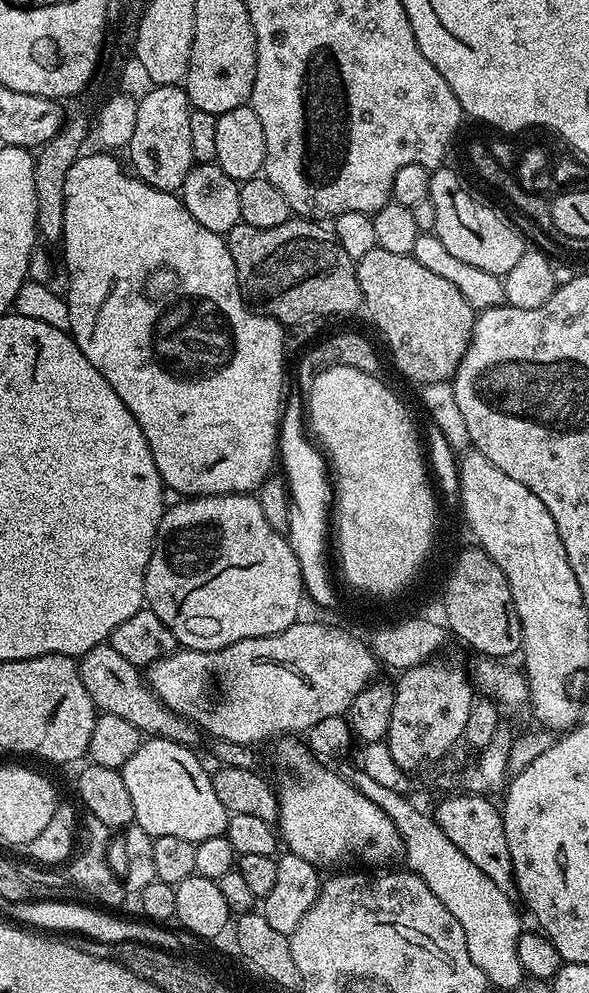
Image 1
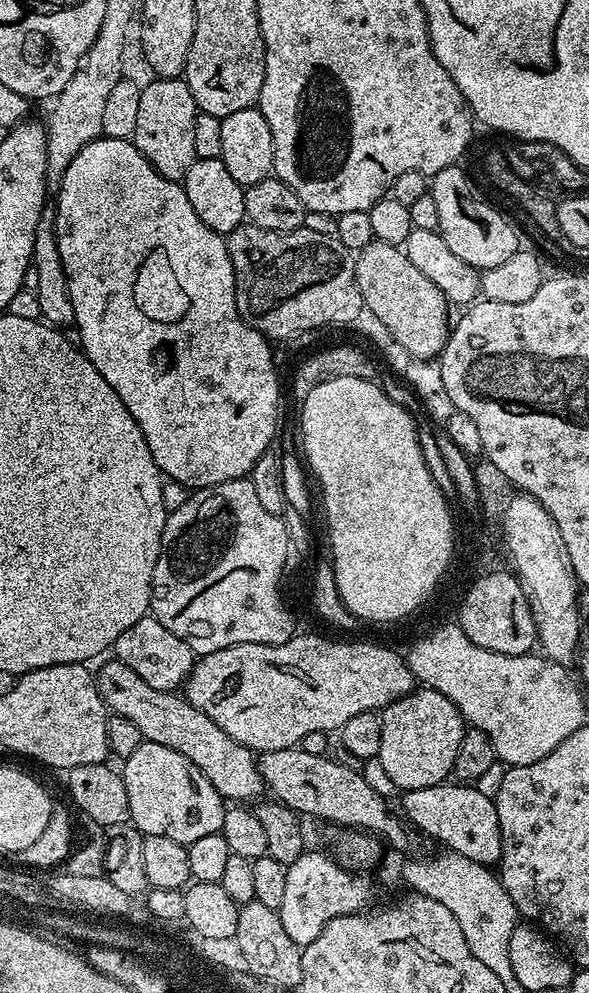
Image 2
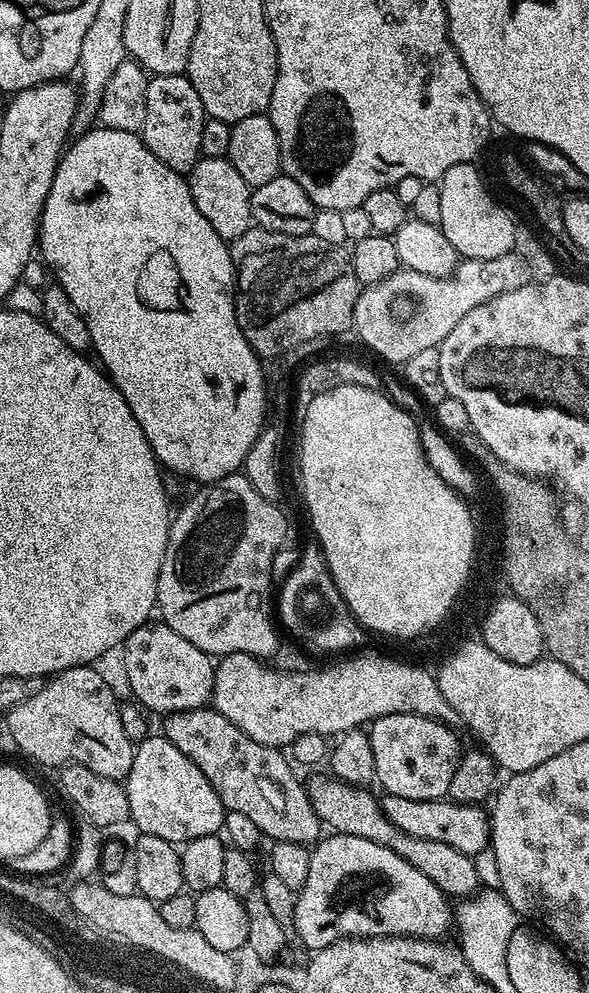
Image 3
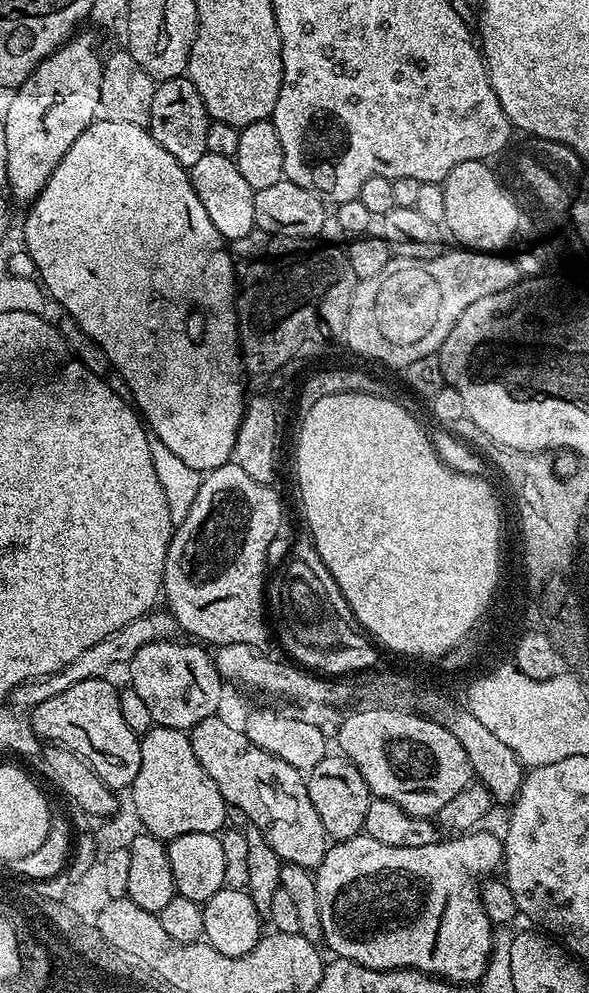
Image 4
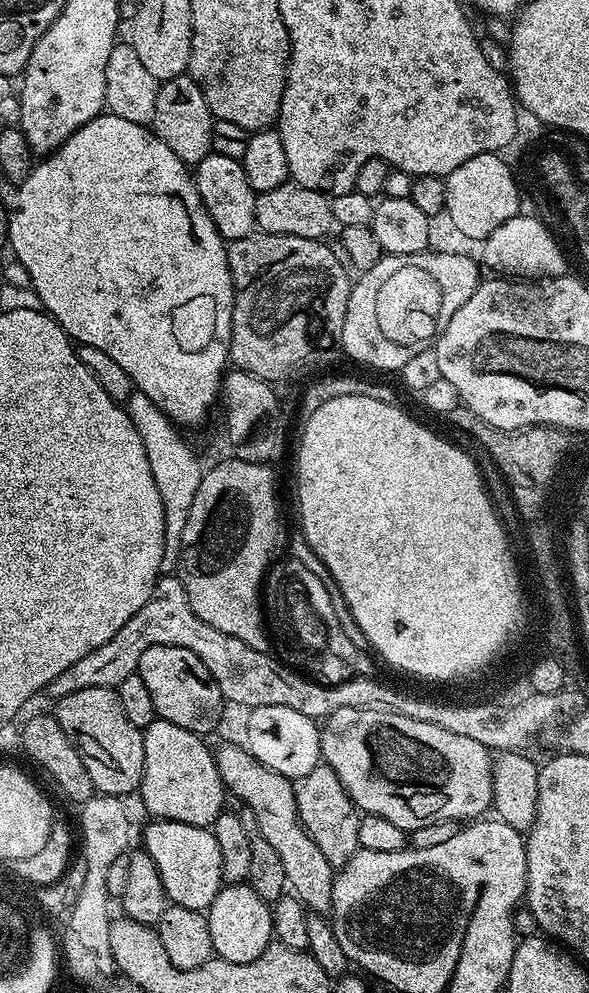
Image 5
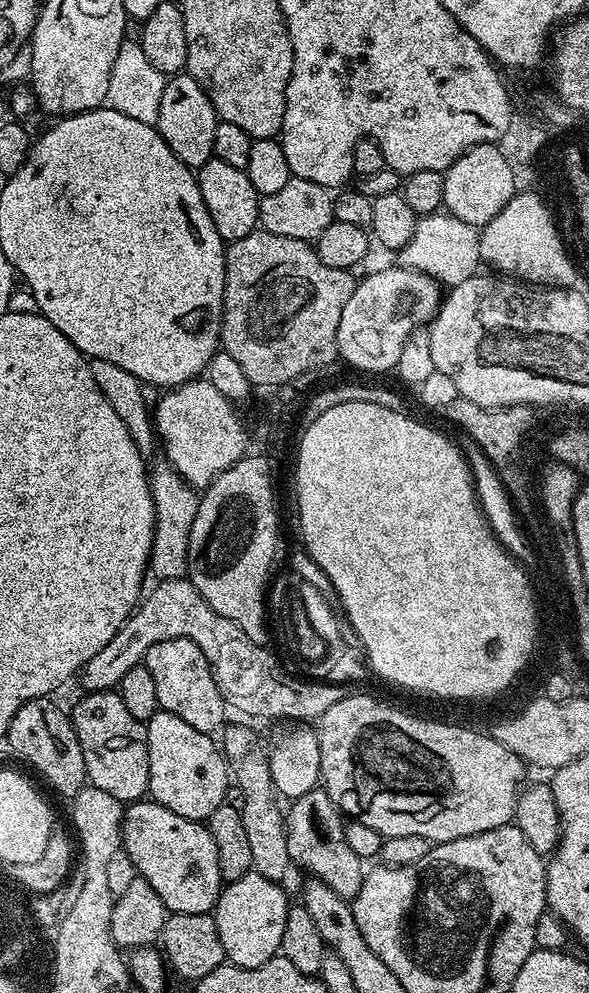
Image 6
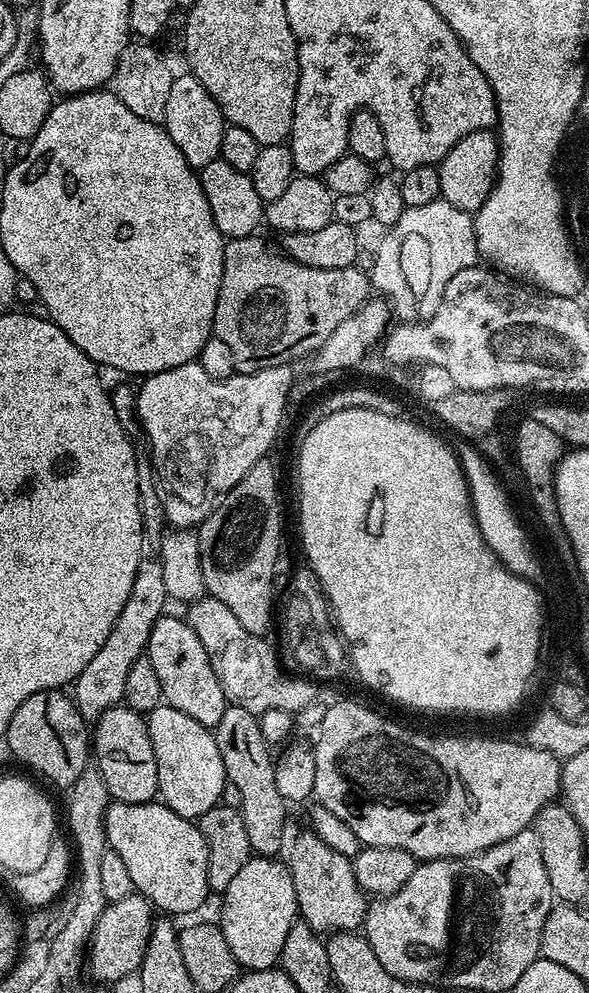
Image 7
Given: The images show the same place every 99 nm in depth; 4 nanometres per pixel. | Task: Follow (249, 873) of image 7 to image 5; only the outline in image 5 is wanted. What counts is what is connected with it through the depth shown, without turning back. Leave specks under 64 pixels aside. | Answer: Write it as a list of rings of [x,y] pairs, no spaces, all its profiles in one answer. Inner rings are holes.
[[[247,882],[221,887],[206,910],[213,953],[226,962],[254,962],[273,943],[272,909],[269,901],[258,898]]]

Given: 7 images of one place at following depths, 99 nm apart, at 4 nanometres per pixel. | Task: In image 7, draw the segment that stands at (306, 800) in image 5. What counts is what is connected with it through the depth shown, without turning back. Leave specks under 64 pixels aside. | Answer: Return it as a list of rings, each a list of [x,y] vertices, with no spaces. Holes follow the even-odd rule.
[[[305,830],[292,844],[292,857],[287,857],[286,863],[292,869],[296,897],[300,903],[299,915],[303,923],[310,925],[315,932],[331,934],[334,932],[355,932],[363,925],[368,913],[369,897],[358,886],[358,878],[354,874],[354,866],[351,859],[338,850],[330,850],[330,846],[318,838],[315,832]]]

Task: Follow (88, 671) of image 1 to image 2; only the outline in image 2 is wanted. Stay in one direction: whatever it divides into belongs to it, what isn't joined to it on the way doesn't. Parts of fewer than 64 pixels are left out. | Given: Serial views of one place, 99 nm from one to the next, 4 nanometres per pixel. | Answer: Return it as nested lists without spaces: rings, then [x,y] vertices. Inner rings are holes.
[[[109,660],[109,664],[102,665],[100,672],[95,673],[95,678],[100,697],[104,699],[104,705],[111,715],[134,722],[145,740],[170,750],[178,750],[182,758],[190,758],[190,762],[194,762],[194,766],[206,774],[206,782],[210,782],[210,786],[214,786],[214,790],[218,790],[225,801],[252,802],[260,791],[265,791],[266,785],[259,774],[257,757],[251,748],[234,742],[234,738],[230,738],[222,726],[217,726],[183,695],[154,690],[154,686],[138,678],[138,674],[134,674],[134,670],[130,670],[130,666],[121,660]]]

